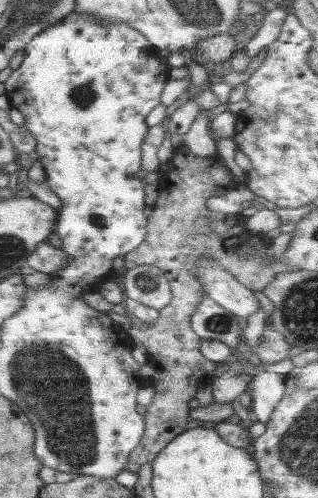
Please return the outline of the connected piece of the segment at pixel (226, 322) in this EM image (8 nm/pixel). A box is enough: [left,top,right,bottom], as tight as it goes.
[190,296,243,348]

